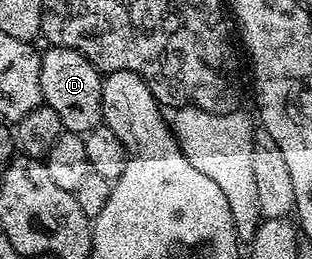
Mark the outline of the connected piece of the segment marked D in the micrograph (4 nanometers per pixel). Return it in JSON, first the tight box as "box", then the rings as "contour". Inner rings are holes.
{"box":[41,45,104,136],"contour":[[[48,45],[41,54],[41,92],[43,102],[57,112],[64,131],[69,134],[81,134],[86,136],[93,128],[97,128],[103,122],[103,105],[101,104],[101,92],[103,91],[104,75],[81,52],[73,48]]]}

